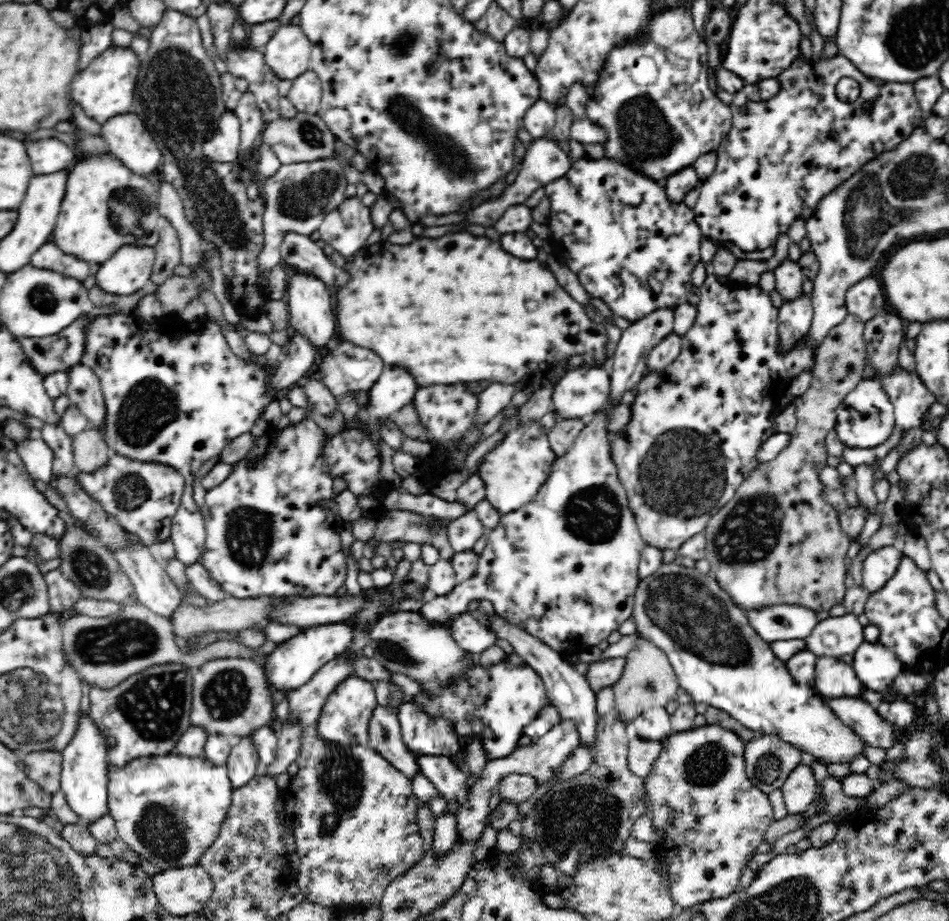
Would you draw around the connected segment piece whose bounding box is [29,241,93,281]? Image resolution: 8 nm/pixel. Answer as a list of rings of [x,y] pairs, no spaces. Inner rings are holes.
[[[50,241],[35,252],[29,263],[36,268],[44,268],[82,281],[93,270],[91,263],[74,255],[62,253],[62,250]]]

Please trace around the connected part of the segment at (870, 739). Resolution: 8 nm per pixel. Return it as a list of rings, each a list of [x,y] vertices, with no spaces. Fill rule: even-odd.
[[[828,697],[822,700],[833,710],[838,719],[853,729],[868,746],[890,748],[896,738],[901,738],[897,729],[885,722],[868,702],[860,697]]]

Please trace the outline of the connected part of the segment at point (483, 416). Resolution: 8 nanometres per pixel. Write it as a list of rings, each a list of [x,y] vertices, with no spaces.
[[[490,383],[478,395],[477,422],[484,424],[484,422],[492,420],[498,412],[510,404],[513,395],[514,385]]]

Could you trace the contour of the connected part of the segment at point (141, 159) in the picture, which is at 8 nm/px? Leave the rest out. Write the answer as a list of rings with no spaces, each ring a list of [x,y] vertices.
[[[120,114],[101,124],[110,152],[137,174],[148,174],[160,164],[160,150],[136,114]]]

